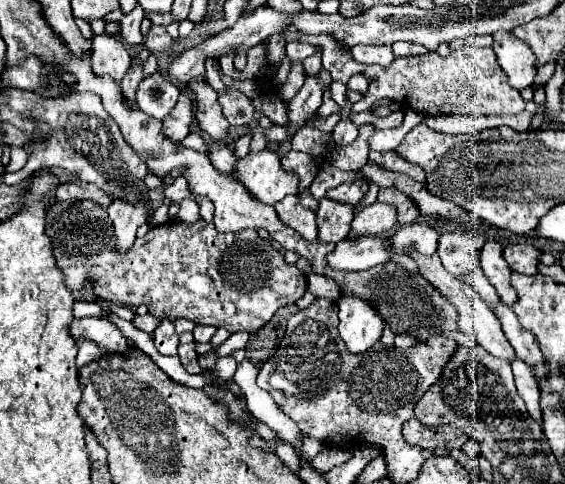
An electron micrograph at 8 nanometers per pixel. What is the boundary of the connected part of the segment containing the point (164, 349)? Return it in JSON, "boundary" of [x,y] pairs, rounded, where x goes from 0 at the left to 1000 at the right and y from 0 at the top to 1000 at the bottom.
{"boundary":[[[280,655],[280,680],[273,680],[273,709],[287,733],[315,729],[315,713],[319,713],[315,688],[308,684],[308,671],[290,655]]]}

